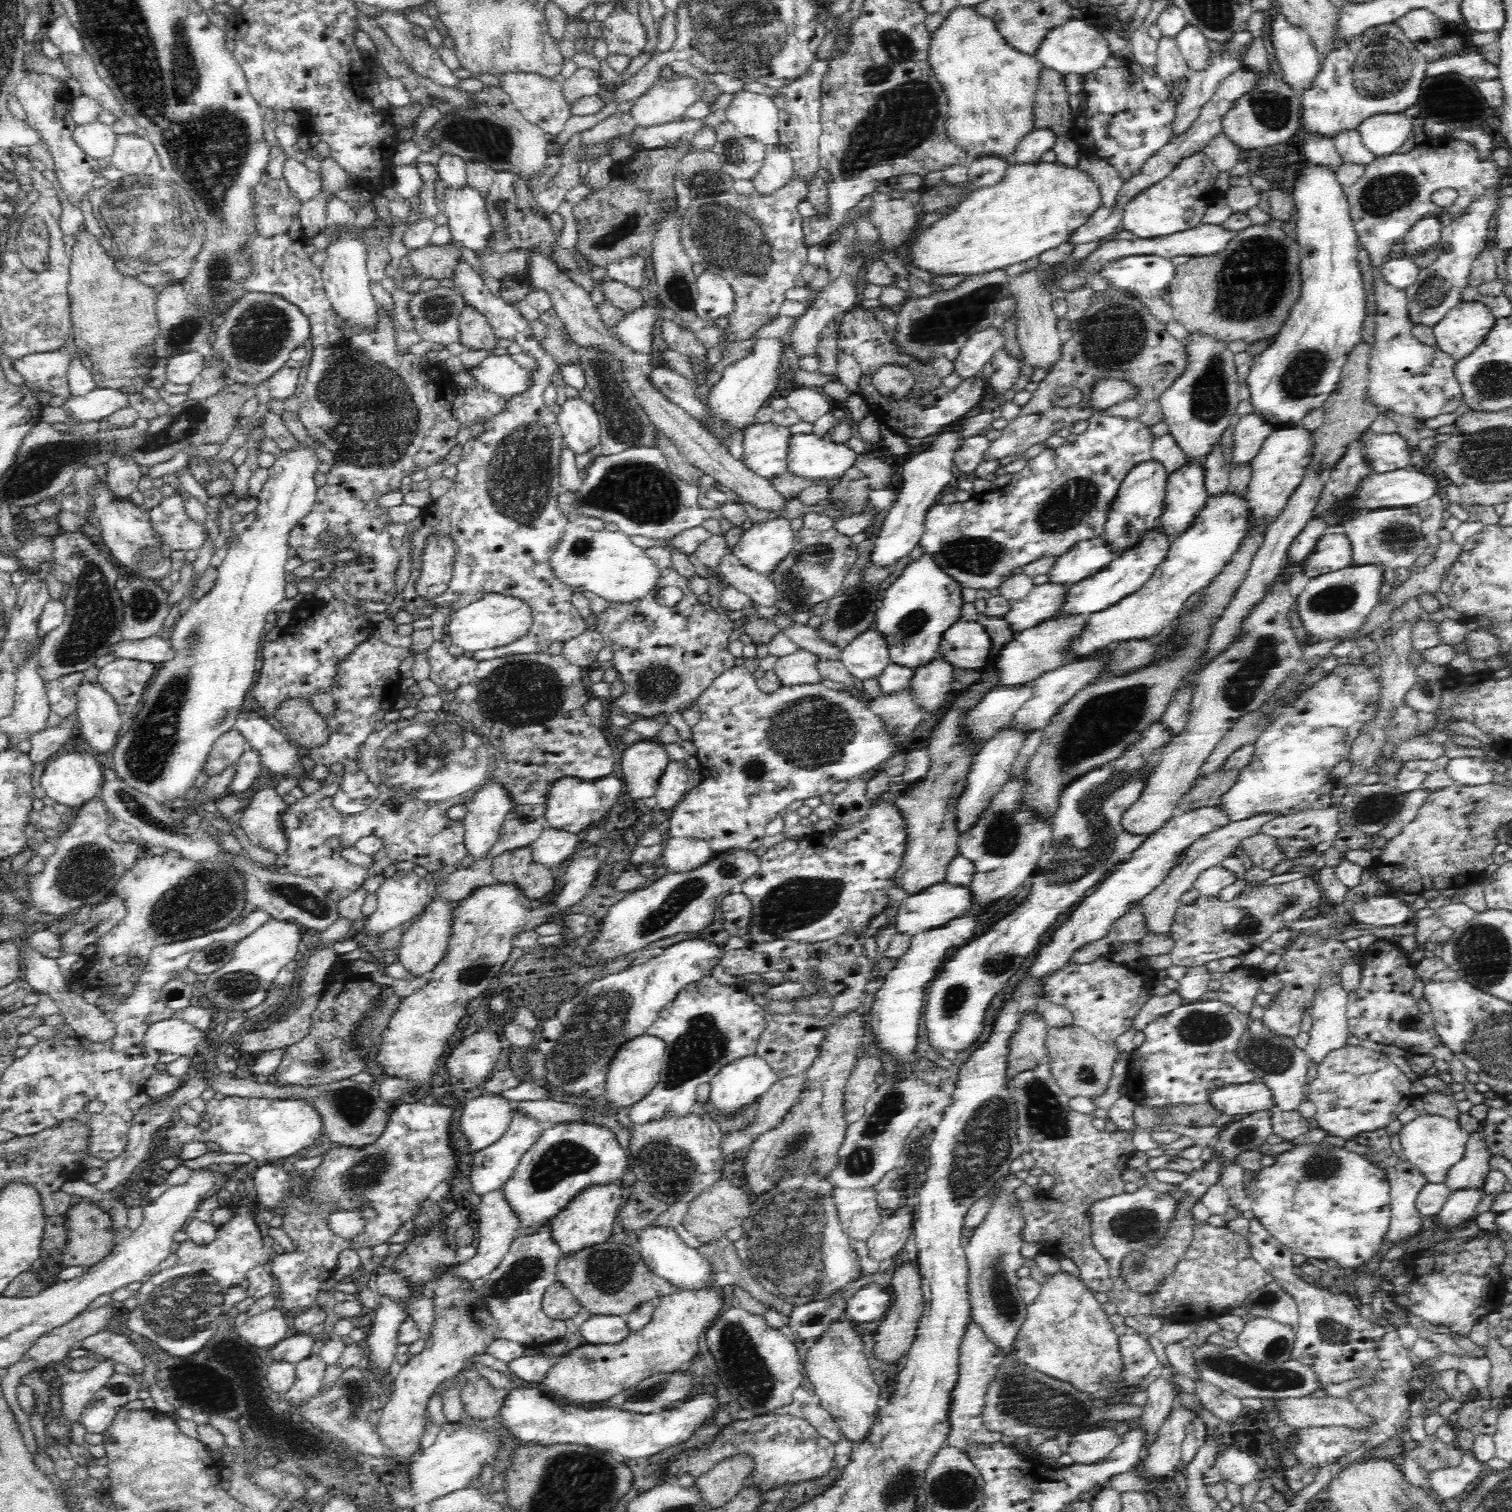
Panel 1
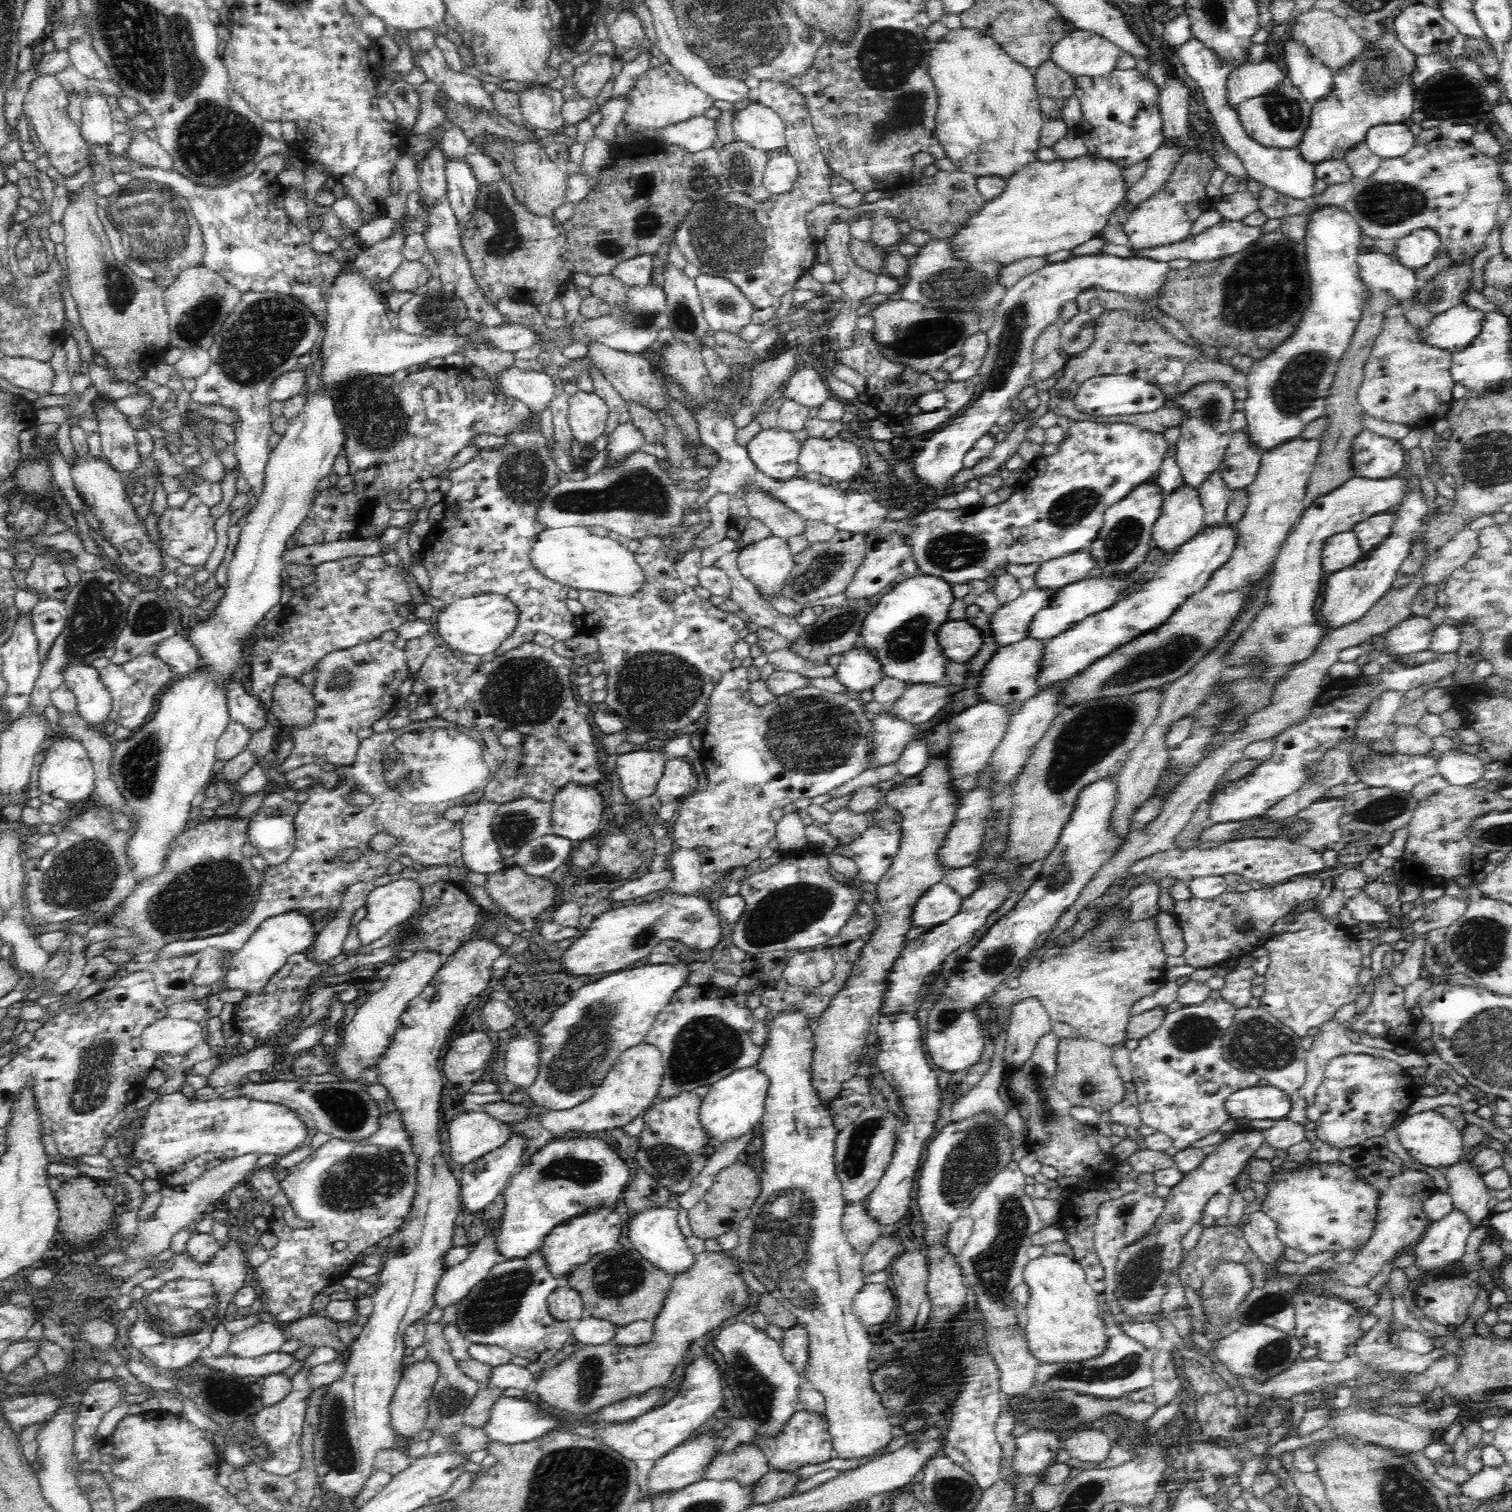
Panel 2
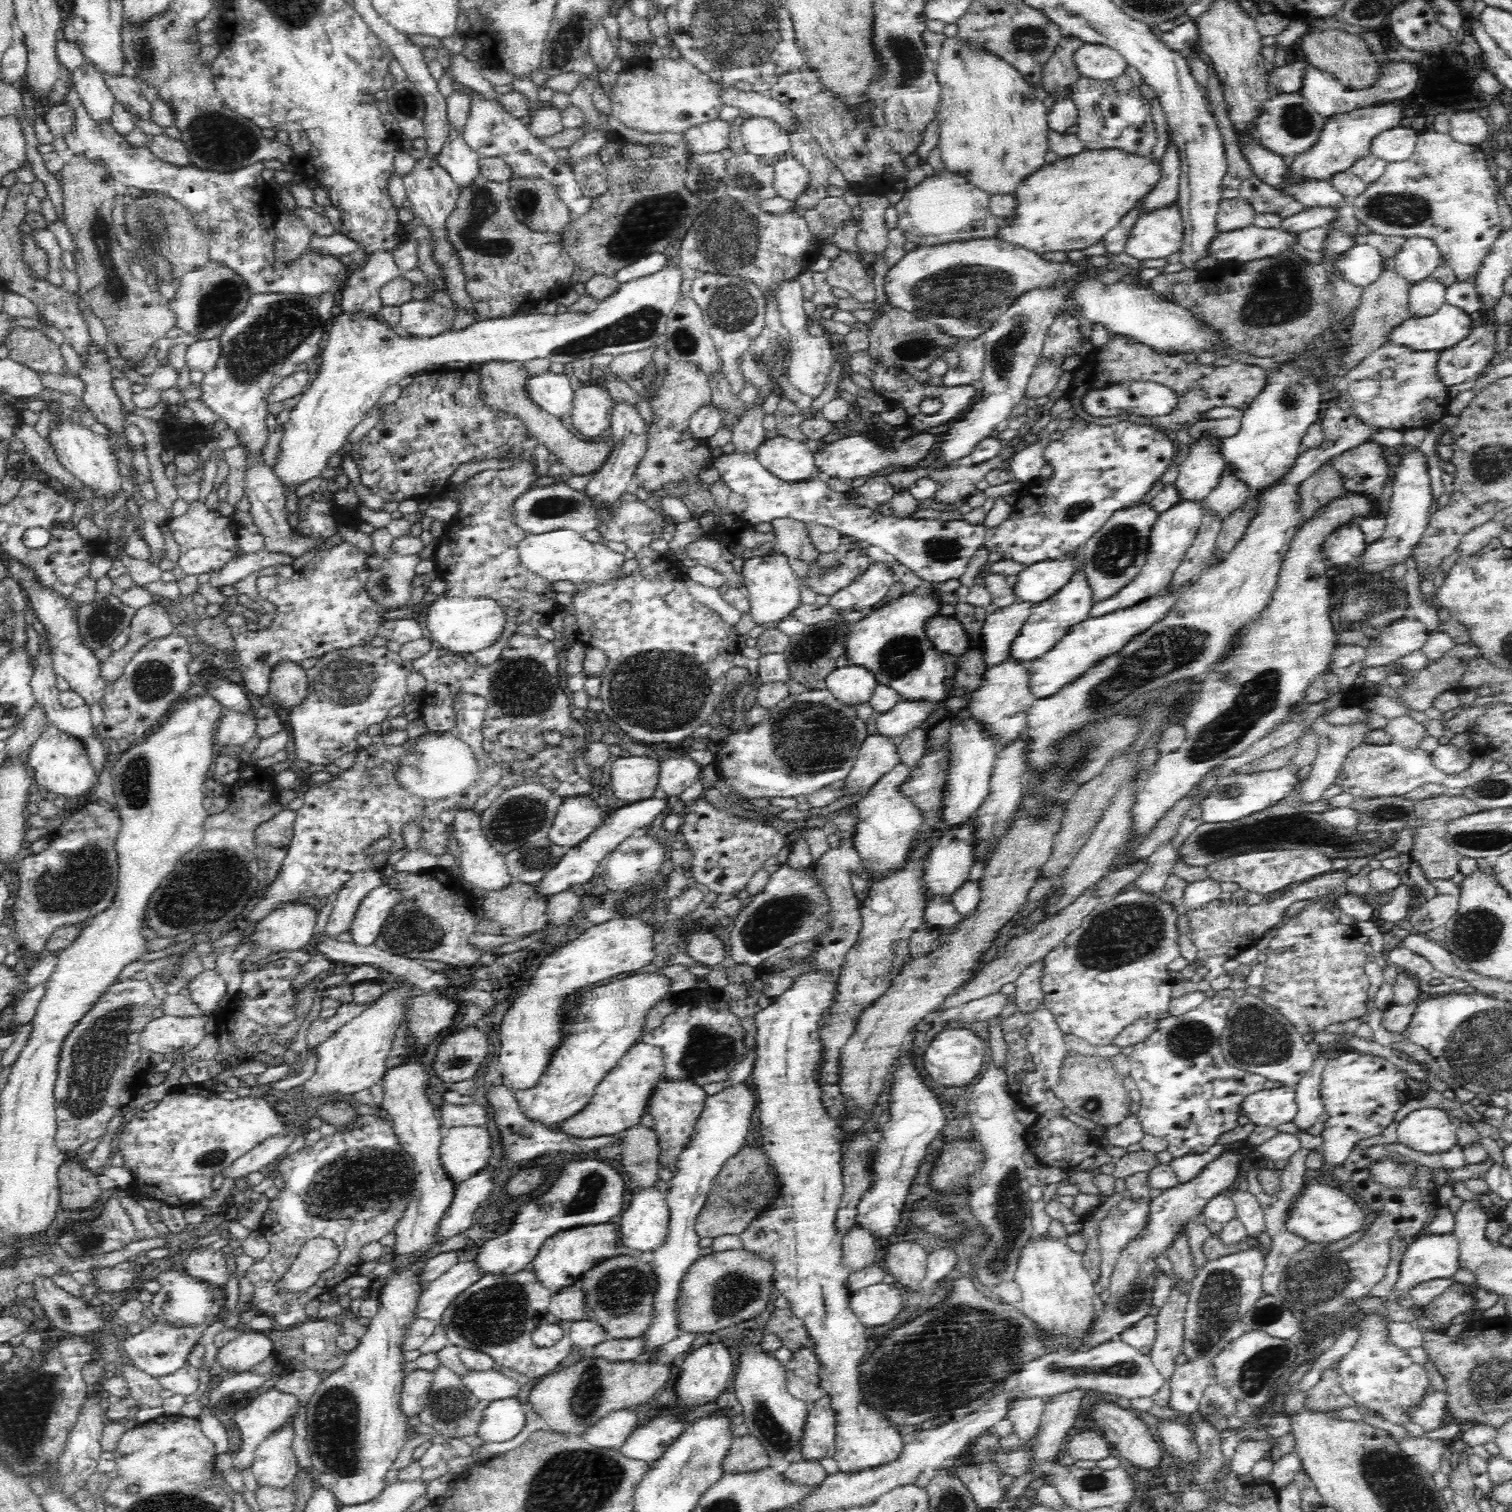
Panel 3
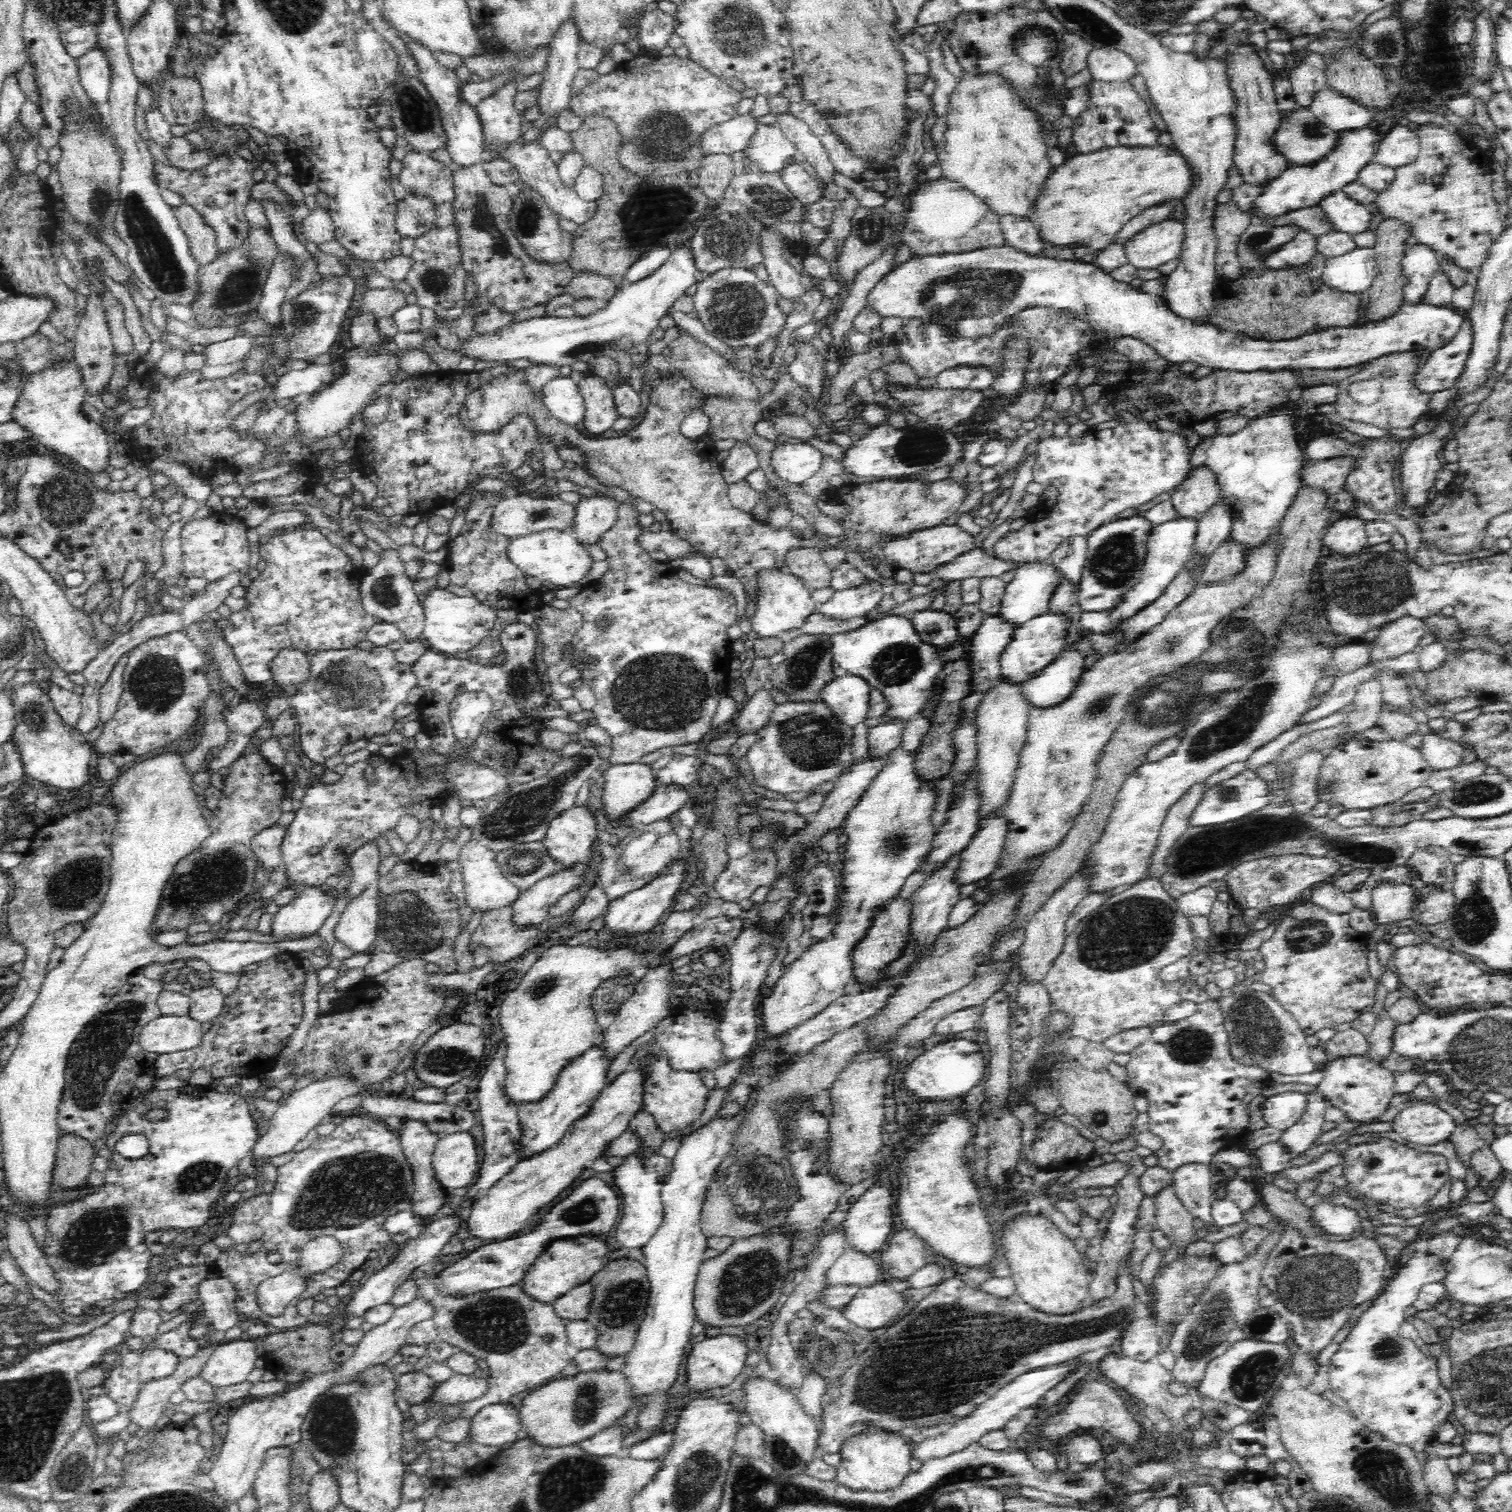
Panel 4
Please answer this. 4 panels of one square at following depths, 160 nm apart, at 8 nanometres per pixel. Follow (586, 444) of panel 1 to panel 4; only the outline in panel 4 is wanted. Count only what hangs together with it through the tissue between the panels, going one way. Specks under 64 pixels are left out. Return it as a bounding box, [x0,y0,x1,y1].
[578,374,618,434]

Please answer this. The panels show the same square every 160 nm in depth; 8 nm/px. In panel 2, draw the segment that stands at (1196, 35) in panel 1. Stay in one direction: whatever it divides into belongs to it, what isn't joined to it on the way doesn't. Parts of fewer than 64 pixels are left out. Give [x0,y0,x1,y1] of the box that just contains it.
[1177,38,1318,200]

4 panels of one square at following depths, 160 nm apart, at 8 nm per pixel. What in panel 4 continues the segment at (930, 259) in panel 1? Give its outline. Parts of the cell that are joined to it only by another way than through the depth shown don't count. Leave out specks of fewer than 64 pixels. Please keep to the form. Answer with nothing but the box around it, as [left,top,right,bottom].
[1030,145,1196,252]

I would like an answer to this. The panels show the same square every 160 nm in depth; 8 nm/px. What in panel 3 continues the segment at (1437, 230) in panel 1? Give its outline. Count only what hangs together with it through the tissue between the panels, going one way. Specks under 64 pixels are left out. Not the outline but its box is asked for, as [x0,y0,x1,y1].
[1393,237,1444,285]

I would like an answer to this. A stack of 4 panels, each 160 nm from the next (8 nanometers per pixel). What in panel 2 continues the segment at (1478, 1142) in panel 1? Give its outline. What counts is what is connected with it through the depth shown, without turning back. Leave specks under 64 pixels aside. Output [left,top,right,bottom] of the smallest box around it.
[1445,1161,1492,1229]

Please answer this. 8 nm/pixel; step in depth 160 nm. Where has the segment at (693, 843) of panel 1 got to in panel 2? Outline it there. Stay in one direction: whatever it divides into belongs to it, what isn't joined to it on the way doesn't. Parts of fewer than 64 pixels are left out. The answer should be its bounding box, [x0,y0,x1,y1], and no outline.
[671,848,704,896]

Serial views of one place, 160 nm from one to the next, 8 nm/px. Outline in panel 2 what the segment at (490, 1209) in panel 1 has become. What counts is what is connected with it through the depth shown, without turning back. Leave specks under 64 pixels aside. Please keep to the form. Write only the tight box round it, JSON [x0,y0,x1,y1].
[433,1232,504,1310]

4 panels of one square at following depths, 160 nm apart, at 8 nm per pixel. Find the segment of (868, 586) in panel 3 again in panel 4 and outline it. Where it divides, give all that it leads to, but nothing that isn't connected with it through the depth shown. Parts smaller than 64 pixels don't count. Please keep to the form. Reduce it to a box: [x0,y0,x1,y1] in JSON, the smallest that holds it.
[818,580,884,621]

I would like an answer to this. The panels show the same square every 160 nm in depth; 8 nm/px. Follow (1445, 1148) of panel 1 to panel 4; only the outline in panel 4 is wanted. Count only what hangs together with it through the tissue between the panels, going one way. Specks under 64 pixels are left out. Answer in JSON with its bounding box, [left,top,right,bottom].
[1392,1102,1460,1145]

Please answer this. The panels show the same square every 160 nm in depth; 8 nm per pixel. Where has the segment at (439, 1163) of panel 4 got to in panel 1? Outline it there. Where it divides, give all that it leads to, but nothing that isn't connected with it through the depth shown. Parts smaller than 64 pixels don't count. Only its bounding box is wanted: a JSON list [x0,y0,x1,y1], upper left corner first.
[460,1094,512,1154]

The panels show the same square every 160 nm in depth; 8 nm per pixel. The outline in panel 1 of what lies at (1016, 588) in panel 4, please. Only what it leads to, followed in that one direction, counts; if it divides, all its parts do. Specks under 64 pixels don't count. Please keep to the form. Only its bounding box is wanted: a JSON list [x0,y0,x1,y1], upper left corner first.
[1048,536,1116,585]

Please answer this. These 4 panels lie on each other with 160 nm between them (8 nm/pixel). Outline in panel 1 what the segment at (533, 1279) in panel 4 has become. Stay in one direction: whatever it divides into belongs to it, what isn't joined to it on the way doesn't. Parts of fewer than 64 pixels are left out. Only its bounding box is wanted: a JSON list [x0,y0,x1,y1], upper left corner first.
[549,1185,622,1256]

